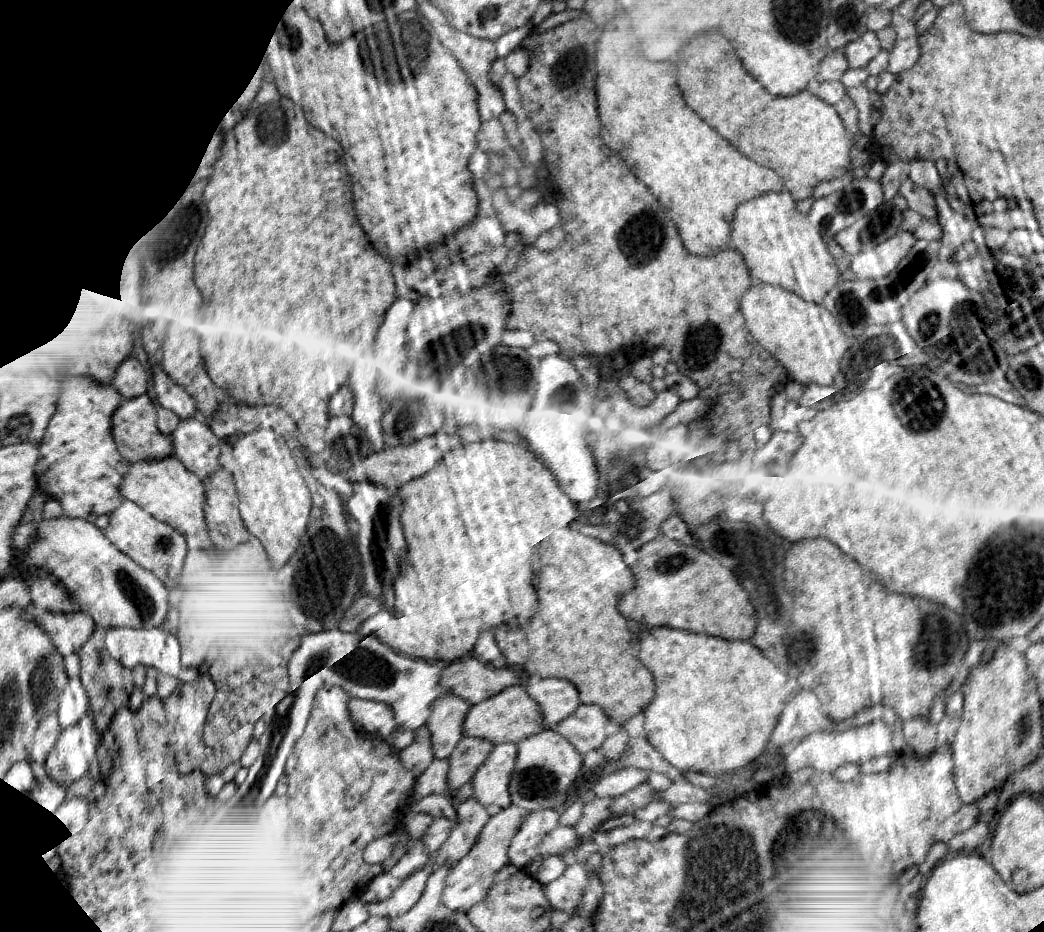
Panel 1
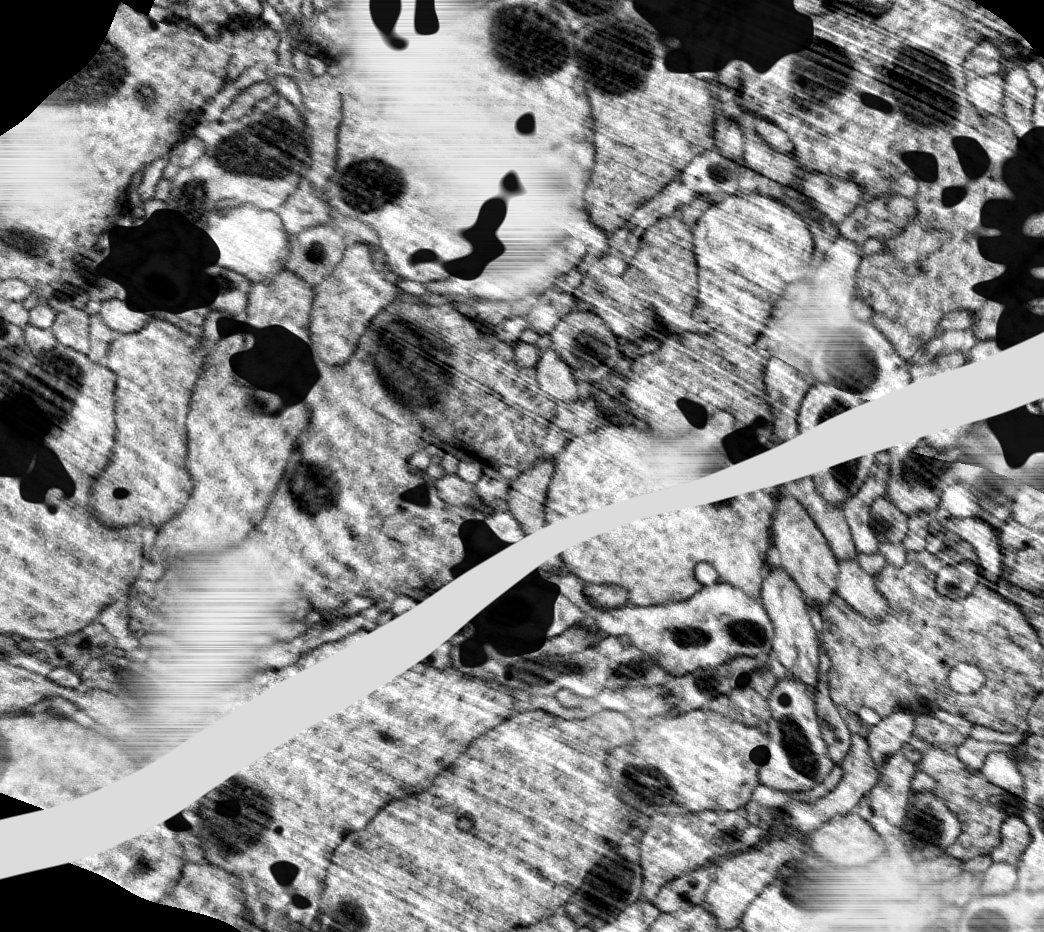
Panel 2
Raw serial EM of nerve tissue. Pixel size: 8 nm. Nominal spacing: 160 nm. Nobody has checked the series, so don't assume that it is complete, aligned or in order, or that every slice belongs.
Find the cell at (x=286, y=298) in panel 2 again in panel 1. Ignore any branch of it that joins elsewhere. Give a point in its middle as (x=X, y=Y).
(x=776, y=242)

